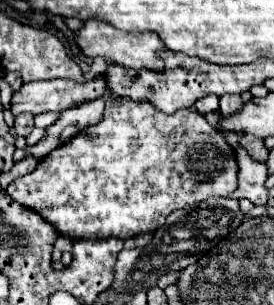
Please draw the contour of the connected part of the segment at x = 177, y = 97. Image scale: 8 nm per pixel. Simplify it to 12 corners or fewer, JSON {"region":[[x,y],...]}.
{"region":[[160,52],[164,70],[108,64],[114,96],[164,114],[246,90],[234,66]]}

